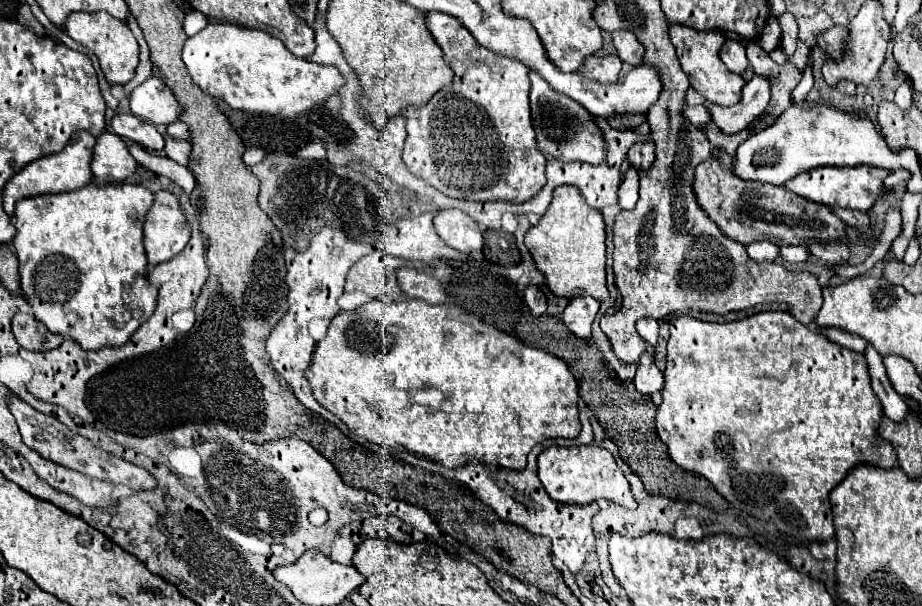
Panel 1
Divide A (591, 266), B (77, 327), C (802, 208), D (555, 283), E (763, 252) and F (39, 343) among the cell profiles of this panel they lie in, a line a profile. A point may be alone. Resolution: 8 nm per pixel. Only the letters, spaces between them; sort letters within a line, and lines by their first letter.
A D
B
C
E
F

